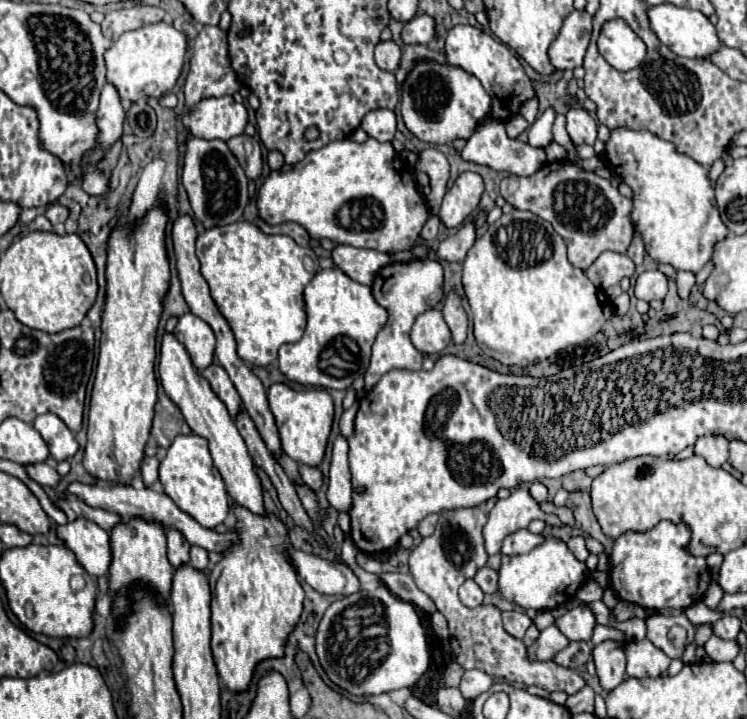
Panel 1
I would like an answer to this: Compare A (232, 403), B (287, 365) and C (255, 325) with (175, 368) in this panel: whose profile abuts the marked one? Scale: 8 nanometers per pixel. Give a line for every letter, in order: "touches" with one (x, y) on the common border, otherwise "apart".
A: touches (216, 395)
B: apart
C: apart

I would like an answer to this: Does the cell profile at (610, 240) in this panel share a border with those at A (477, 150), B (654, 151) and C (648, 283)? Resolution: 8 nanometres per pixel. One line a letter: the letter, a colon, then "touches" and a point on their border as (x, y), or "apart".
A: touches (527, 175)
B: touches (630, 216)
C: apart

